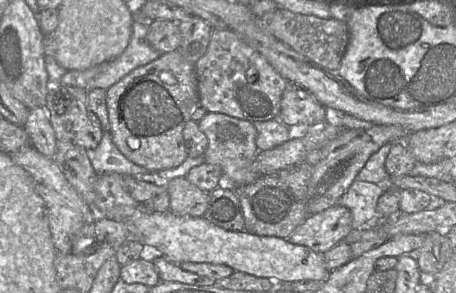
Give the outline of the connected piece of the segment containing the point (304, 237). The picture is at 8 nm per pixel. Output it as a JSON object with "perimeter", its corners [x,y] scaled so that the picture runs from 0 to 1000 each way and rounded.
{"perimeter":[[[739,696],[695,730],[675,734],[629,819],[695,863],[713,863],[752,823],[770,788],[770,724]]]}

